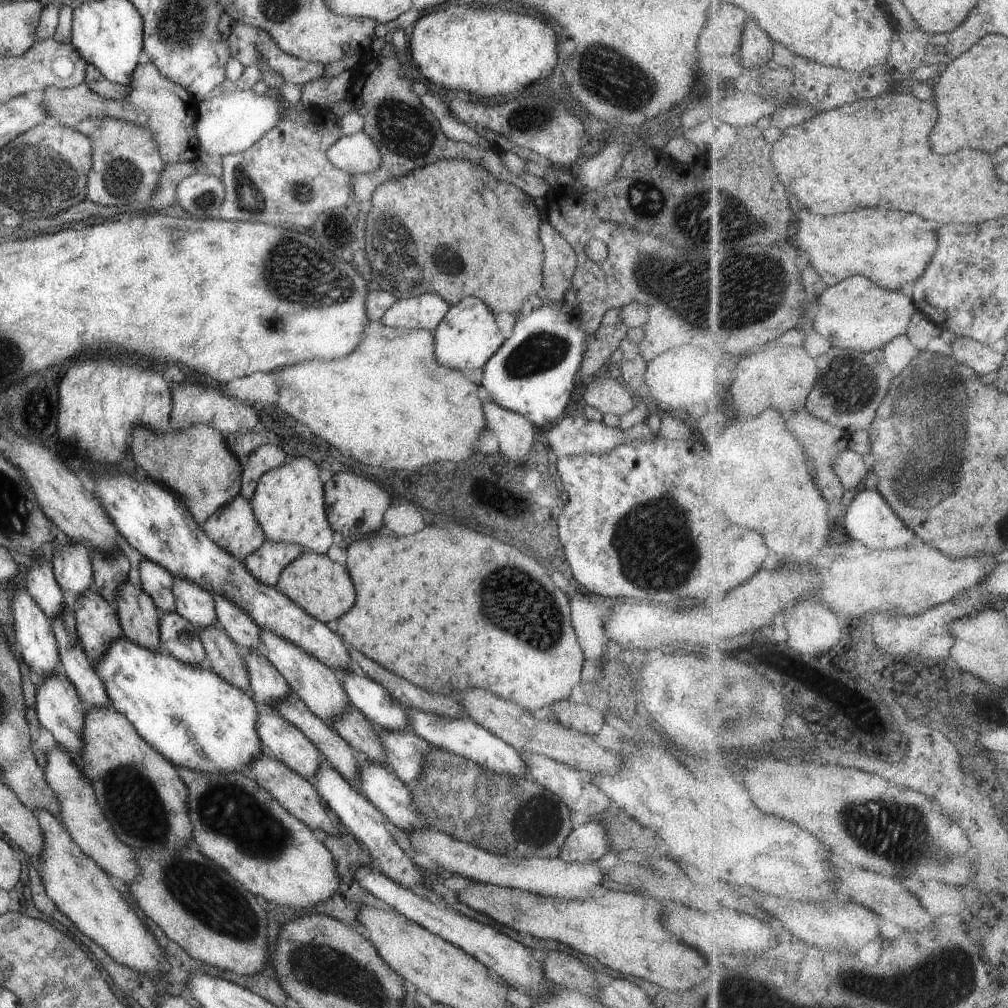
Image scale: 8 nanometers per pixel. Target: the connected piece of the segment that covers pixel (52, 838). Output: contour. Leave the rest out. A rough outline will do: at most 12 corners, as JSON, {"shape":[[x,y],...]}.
{"shape":[[52,814],[44,891],[117,964],[164,972],[156,938]]}

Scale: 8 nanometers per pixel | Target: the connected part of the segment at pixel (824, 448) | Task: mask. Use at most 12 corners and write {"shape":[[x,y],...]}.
{"shape":[[805,410],[786,423],[810,456],[827,502],[841,506],[846,488],[834,460],[844,431]]}

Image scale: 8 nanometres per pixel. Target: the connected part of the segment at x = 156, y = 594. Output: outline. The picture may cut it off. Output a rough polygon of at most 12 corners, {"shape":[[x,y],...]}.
{"shape":[[141,561],[142,590],[159,612],[173,613],[172,580],[164,568]]}

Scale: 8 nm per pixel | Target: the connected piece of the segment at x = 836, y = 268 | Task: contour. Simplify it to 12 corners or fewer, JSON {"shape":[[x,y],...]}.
{"shape":[[797,214],[828,286],[867,276],[898,291],[939,248],[919,214]]}

